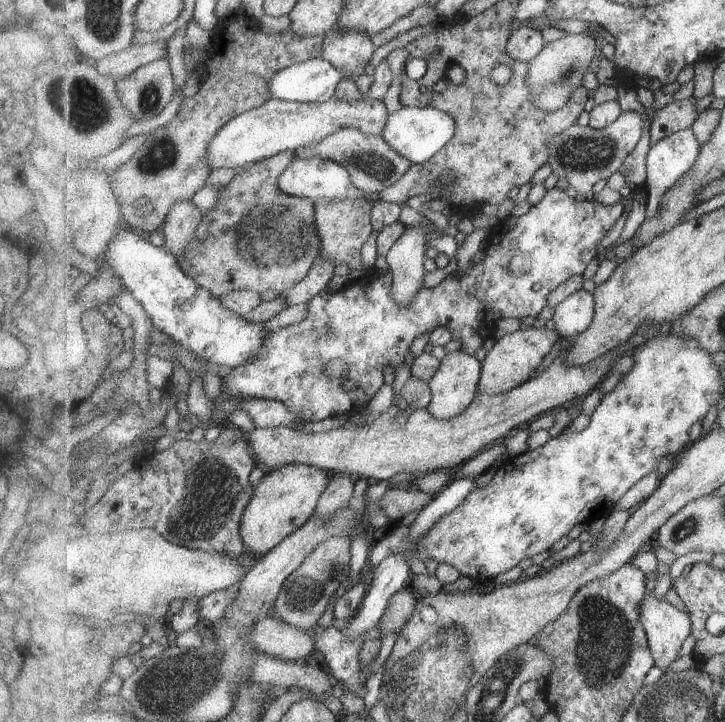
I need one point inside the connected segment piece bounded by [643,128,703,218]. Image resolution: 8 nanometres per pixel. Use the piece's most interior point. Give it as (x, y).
(667, 162)

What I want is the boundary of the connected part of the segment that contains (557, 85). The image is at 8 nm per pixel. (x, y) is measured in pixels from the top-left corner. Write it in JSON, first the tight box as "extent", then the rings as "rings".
{"extent":[530,32,601,112],"rings":[[[588,32],[573,34],[569,33],[558,38],[556,41],[549,41],[543,52],[535,56],[530,64],[530,92],[534,93],[534,102],[545,112],[555,112],[567,104],[572,92],[575,92],[583,84],[583,76],[589,70],[589,64],[593,57],[599,58],[601,48],[599,39],[591,37]]]}

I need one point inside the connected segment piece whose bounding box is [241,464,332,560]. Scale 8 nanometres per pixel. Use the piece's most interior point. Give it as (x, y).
(285, 499)

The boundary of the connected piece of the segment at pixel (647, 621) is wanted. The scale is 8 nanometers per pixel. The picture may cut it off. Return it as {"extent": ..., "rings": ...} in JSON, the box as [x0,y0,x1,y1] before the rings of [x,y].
{"extent":[640,592,691,668],"rings":[[[653,592],[647,594],[640,611],[656,666],[669,668],[679,658],[683,642],[691,636],[690,613],[677,608],[674,602],[657,598]]]}

